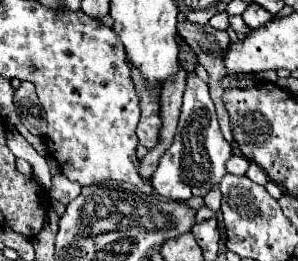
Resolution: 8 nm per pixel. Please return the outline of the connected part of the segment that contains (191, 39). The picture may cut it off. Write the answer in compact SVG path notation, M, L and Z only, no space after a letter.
M180 21L178 23L178 35L196 53L198 63L208 71L210 95L212 95L216 109L224 107L224 103L220 99L224 89L218 85L218 81L226 75L226 67L222 67L222 55L230 43L228 33L214 29L212 25L196 25L190 21Z

